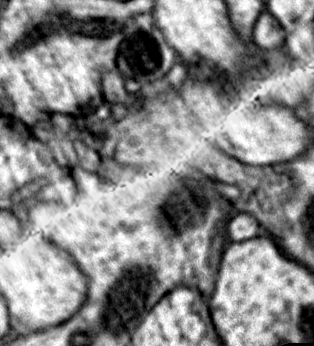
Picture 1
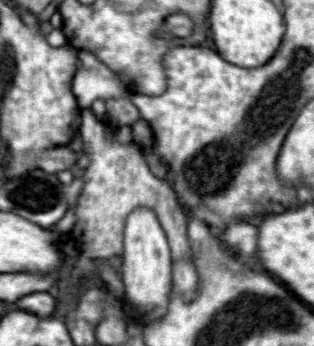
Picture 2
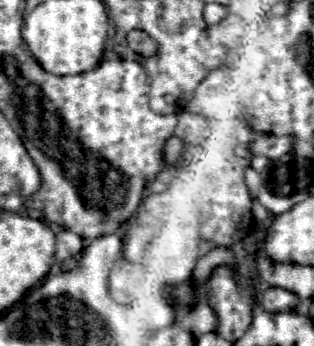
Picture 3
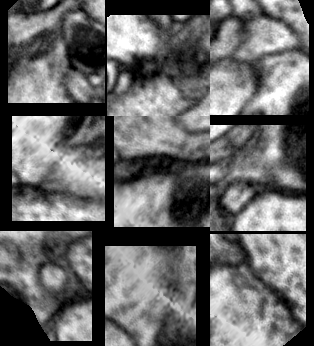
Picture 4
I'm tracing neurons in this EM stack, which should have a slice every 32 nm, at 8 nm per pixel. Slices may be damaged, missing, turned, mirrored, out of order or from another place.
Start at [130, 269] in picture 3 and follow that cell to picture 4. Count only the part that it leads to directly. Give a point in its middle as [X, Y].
[238, 135]

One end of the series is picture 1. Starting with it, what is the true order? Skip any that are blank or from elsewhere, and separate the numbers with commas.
1, 4, 2, 3

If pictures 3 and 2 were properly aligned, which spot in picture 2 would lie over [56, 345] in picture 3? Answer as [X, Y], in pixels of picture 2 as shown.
[257, 341]

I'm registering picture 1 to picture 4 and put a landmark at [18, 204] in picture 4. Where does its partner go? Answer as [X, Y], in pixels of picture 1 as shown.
[2, 138]

